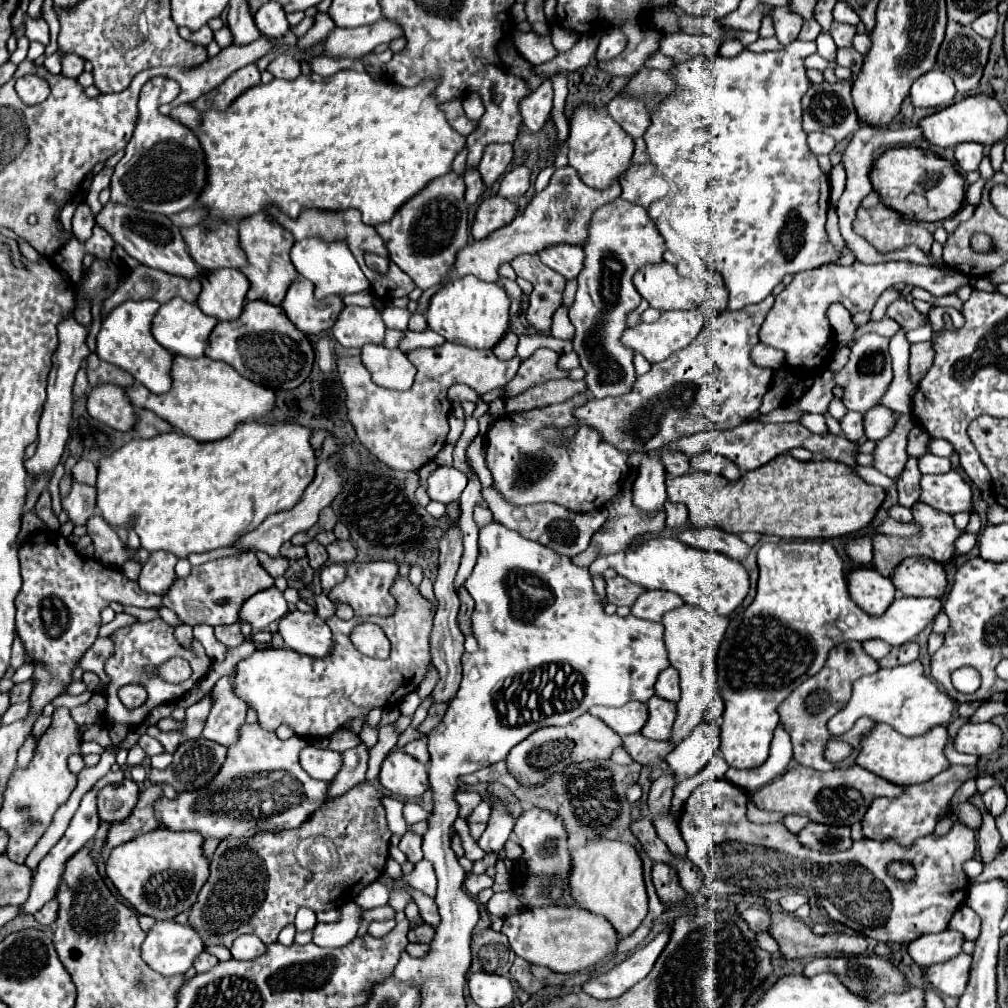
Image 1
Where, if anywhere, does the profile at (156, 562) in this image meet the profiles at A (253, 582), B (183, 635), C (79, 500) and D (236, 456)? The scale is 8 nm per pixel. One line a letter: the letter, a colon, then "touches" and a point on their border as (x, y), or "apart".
A: touches (169, 588)
B: apart
C: apart
D: touches (167, 551)

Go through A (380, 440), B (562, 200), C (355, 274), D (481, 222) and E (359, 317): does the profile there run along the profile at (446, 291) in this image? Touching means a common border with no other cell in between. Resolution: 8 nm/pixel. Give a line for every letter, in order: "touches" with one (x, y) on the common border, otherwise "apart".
A: touches (467, 346)
B: touches (474, 276)
C: apart
D: apart
E: apart

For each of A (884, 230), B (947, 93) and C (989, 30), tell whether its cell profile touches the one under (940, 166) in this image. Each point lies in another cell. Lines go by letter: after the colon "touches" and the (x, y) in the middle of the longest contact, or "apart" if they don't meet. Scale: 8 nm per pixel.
A: touches (893, 208)
B: apart
C: apart

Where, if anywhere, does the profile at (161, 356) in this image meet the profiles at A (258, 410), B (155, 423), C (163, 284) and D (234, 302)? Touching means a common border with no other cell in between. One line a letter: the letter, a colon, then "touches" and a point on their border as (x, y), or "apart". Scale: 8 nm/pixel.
A: touches (167, 390)
B: apart
C: touches (134, 299)
D: apart

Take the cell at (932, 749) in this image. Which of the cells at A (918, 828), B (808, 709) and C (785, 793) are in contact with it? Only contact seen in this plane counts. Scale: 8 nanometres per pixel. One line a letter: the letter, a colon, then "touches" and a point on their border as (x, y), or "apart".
A: touches (928, 780)
B: touches (861, 743)
C: touches (878, 775)

